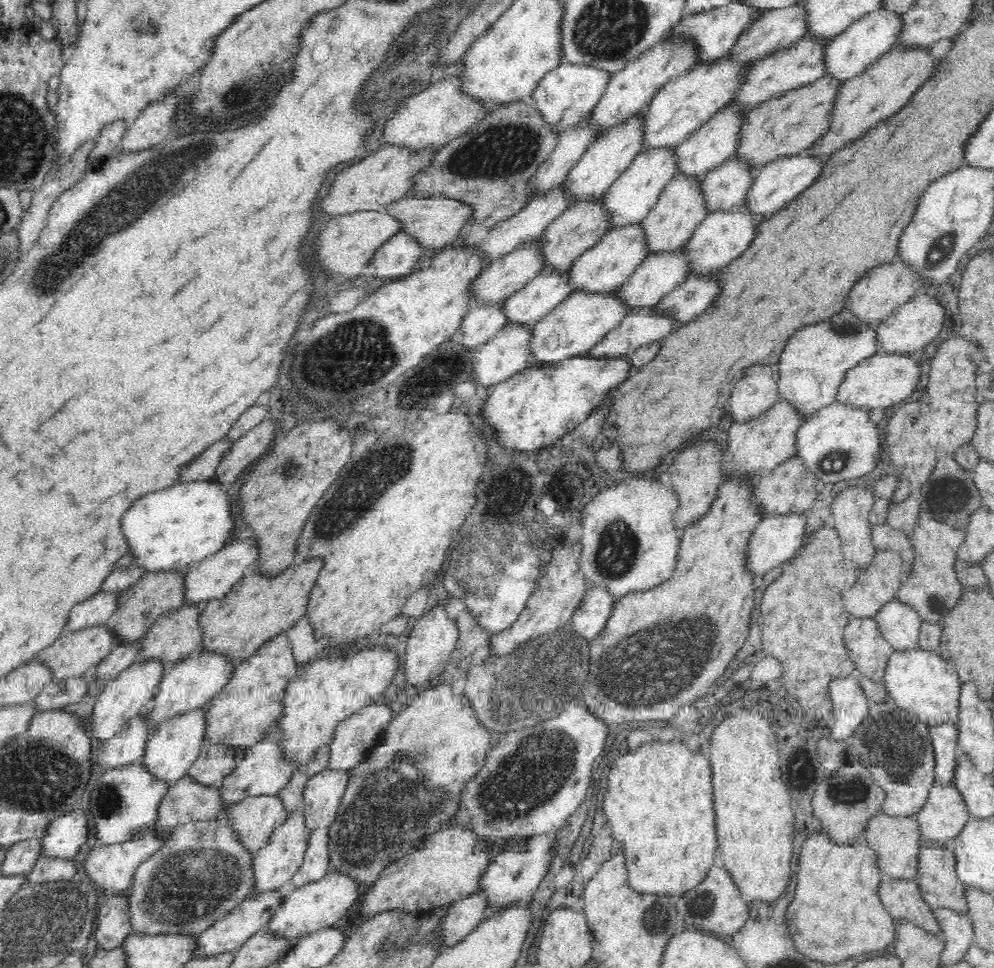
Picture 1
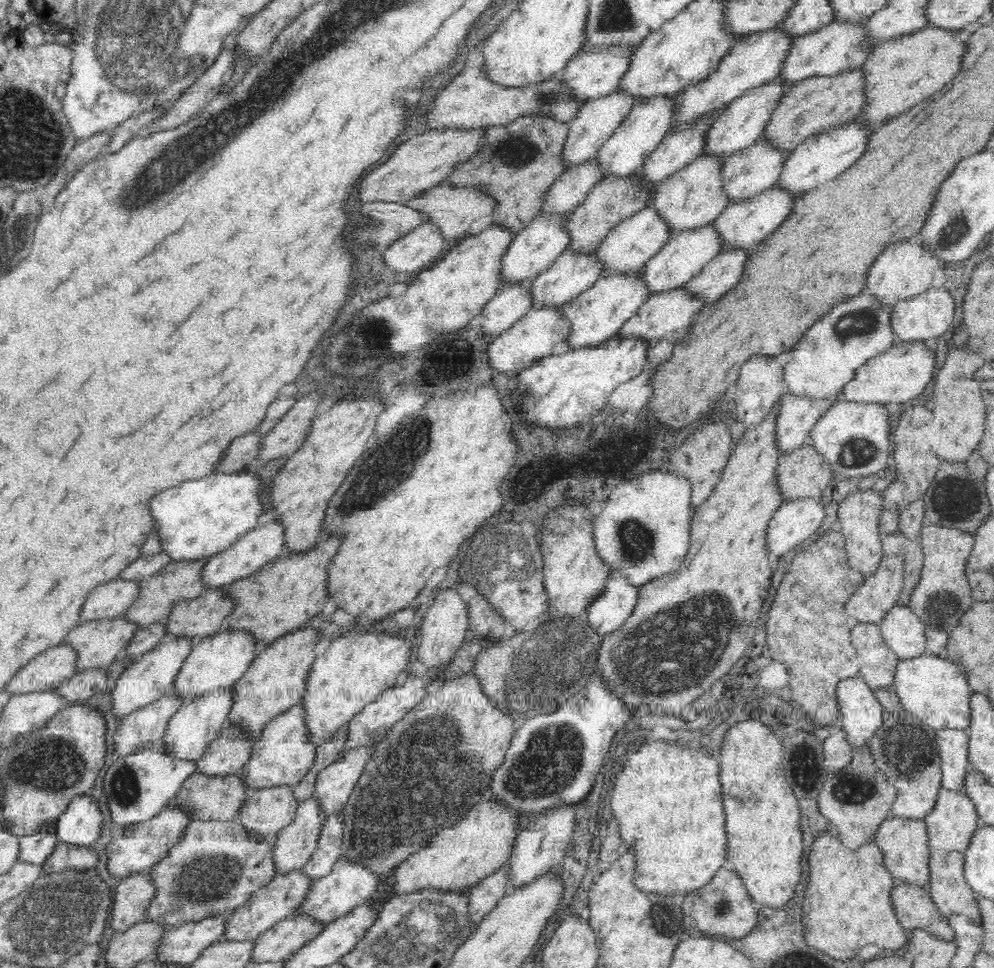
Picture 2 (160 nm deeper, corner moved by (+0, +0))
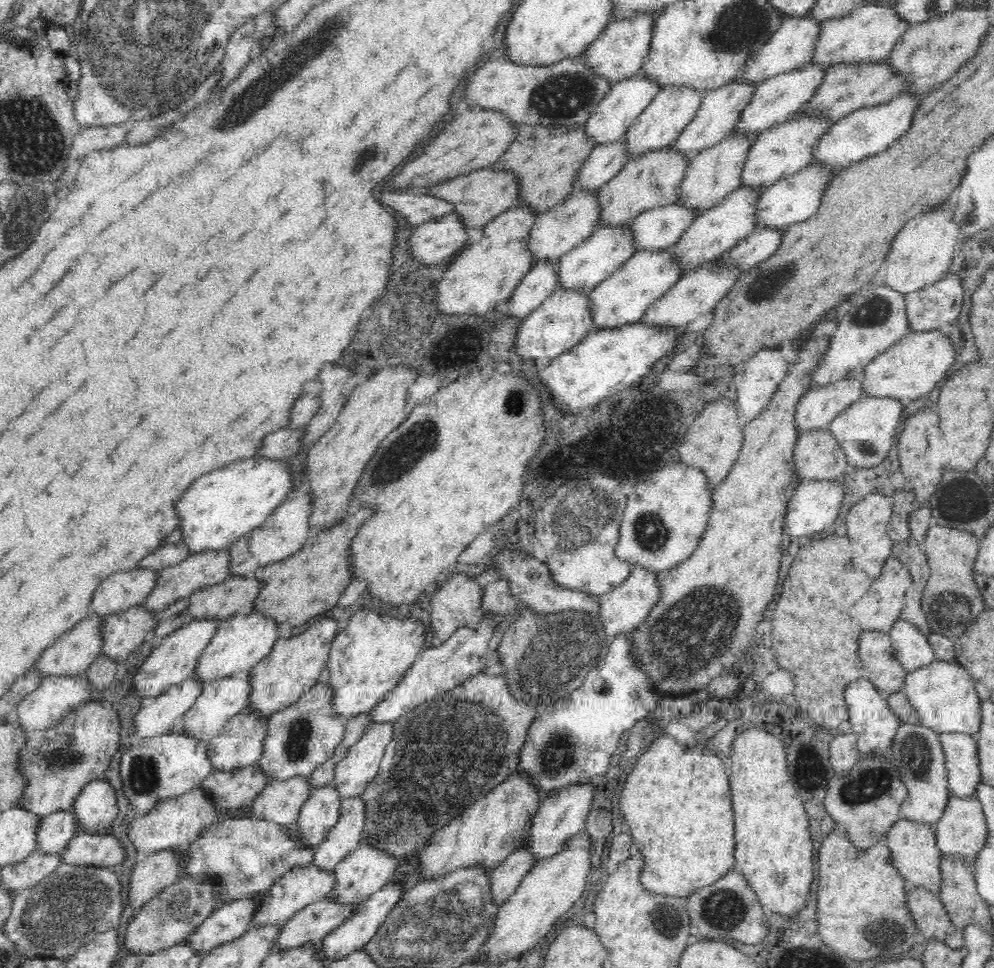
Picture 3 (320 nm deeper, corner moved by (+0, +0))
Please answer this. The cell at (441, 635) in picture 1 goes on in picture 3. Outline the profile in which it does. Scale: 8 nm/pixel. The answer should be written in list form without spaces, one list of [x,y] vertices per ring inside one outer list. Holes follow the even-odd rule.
[[[464,573],[454,574],[443,585],[435,587],[434,595],[431,596],[426,605],[430,609],[430,630],[433,635],[433,646],[447,642],[456,630],[466,627],[470,620],[478,616],[479,606],[481,605],[482,587],[476,582],[474,577],[466,576]]]

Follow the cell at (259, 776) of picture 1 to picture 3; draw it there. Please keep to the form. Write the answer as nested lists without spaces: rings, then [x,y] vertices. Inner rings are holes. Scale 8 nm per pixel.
[[[323,678],[294,704],[268,718],[261,758],[254,766],[272,781],[300,776],[307,778],[318,765],[333,755],[337,742],[342,738],[344,722],[342,718],[332,718],[329,688]]]

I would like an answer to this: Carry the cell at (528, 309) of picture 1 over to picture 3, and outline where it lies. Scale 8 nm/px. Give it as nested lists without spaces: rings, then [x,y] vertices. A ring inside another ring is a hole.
[[[628,226],[596,227],[589,238],[586,238],[578,246],[572,247],[572,250],[556,260],[556,290],[591,291],[599,282],[611,275],[630,255],[636,253],[631,241],[632,237],[630,237]]]

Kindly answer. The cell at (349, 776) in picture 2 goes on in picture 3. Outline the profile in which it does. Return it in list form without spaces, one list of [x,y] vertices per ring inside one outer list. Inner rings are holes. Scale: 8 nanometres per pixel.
[[[392,724],[368,725],[360,740],[350,746],[346,756],[335,764],[330,786],[334,786],[342,800],[362,794],[370,779],[374,778],[392,735]]]

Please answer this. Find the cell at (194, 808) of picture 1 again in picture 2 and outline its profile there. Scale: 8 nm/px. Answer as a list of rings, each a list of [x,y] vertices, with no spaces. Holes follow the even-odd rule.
[[[194,772],[184,780],[184,784],[171,804],[181,812],[188,812],[194,819],[232,821],[237,818],[239,807],[242,806],[246,794],[246,789],[238,774],[212,777]]]

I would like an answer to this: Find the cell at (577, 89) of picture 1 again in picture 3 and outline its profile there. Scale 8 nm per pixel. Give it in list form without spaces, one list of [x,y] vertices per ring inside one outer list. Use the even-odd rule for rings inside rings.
[[[642,14],[630,21],[610,22],[599,37],[585,48],[580,56],[581,60],[596,77],[605,80],[610,85],[632,78],[640,72],[643,60],[647,55],[654,18],[654,14],[652,16]]]

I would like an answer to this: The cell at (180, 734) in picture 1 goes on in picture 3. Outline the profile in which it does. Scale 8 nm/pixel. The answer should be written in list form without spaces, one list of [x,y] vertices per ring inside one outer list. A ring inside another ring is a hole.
[[[247,674],[221,679],[211,684],[204,683],[194,705],[181,715],[177,727],[182,729],[182,736],[192,740],[208,742],[218,736],[228,720],[240,711],[248,708],[249,676]]]

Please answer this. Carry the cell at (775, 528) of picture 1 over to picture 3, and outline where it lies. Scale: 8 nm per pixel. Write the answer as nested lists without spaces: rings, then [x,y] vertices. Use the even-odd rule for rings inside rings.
[[[841,480],[799,482],[786,505],[782,525],[784,536],[806,541],[808,539],[812,540],[813,536],[824,529],[833,529],[843,500],[844,485]]]

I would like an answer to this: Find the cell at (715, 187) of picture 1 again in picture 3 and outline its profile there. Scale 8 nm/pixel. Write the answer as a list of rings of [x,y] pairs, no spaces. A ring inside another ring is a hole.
[[[792,115],[786,122],[755,136],[748,147],[744,166],[741,167],[740,188],[762,190],[810,166],[813,153],[811,148],[817,143],[817,138],[831,126],[832,122],[821,118]]]

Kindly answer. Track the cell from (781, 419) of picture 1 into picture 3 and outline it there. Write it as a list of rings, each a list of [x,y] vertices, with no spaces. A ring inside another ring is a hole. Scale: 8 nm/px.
[[[859,376],[848,380],[831,382],[827,385],[810,386],[804,394],[799,396],[795,406],[793,421],[797,432],[796,435],[799,437],[807,432],[812,432],[812,430],[825,428],[839,412],[847,409],[853,402],[860,400],[862,397],[863,394],[861,392],[861,381]]]

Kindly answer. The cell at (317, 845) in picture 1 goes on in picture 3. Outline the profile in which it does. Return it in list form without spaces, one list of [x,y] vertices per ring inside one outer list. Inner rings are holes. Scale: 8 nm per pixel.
[[[361,798],[343,799],[338,813],[338,820],[327,832],[324,842],[312,850],[313,858],[310,863],[324,872],[333,872],[338,862],[360,842],[364,824],[364,805]]]

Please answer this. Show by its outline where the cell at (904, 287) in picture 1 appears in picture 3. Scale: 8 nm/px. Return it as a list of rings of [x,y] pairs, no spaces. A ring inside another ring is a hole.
[[[941,205],[932,214],[924,214],[908,222],[908,226],[904,226],[904,230],[890,244],[890,250],[886,254],[886,264],[884,264],[884,276],[880,274],[876,278],[876,284],[882,284],[892,289],[892,292],[907,295],[944,278],[948,274],[951,254],[954,253],[956,245],[960,244],[958,227],[951,222],[950,211],[949,205]]]

